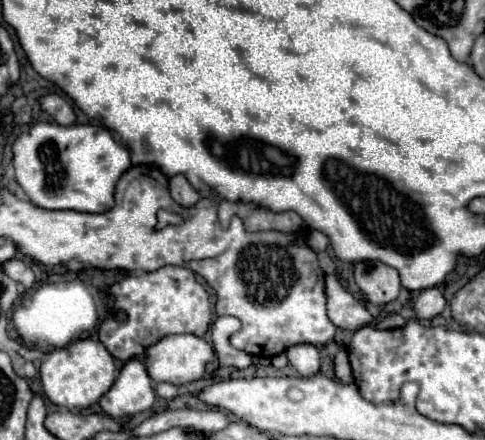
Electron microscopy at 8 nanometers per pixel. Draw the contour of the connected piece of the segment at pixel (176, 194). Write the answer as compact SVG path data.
M174 175L170 177L170 195L174 197L174 201L178 201L178 205L182 207L192 207L194 203L200 201L200 195L192 189L192 185L186 181L184 175Z

